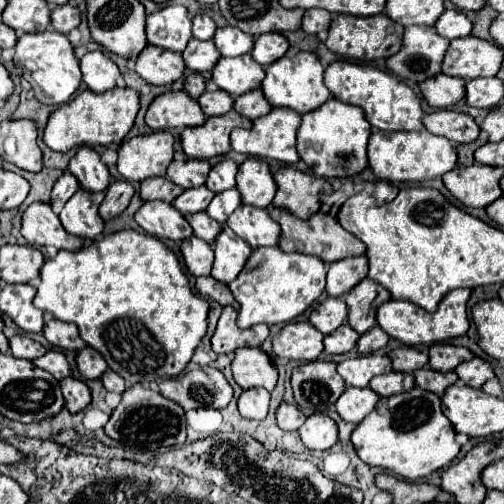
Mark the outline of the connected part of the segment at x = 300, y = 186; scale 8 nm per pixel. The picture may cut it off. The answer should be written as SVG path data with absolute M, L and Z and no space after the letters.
M282 167L274 173L278 191L274 197L274 205L300 215L300 219L308 219L312 213L320 209L320 191L326 185L326 179L302 173L292 167Z

